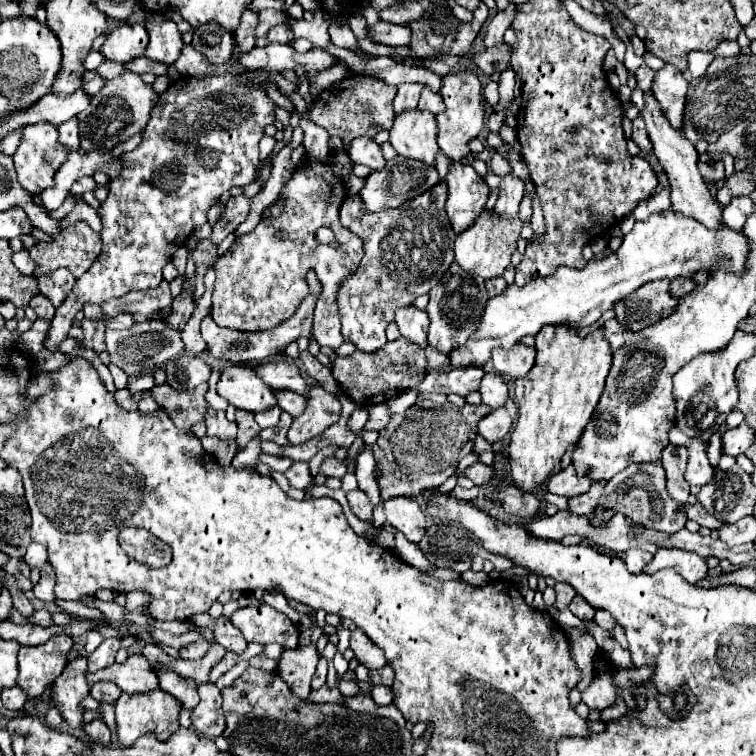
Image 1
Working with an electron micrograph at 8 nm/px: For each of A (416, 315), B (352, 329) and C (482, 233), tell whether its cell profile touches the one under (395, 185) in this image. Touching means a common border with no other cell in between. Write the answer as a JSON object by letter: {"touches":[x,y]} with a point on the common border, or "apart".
{"A":"apart","B":{"touches":[394,207]},"C":"apart"}

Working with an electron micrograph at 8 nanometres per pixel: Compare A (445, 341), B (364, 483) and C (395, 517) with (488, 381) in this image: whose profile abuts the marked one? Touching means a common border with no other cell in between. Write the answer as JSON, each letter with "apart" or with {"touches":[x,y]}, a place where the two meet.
{"A":"apart","B":"apart","C":"apart"}

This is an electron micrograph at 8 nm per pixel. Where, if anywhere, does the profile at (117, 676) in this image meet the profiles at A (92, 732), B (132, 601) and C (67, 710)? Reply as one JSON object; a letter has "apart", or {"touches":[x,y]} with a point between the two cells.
{"A":"apart","B":"apart","C":{"touches":[85,679]}}

